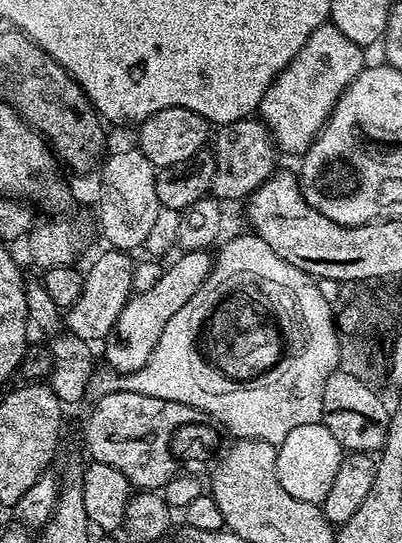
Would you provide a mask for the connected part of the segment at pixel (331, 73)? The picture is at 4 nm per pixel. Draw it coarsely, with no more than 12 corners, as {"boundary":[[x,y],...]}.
{"boundary":[[329,21],[275,77],[260,118],[281,150],[310,148],[363,48]]}

